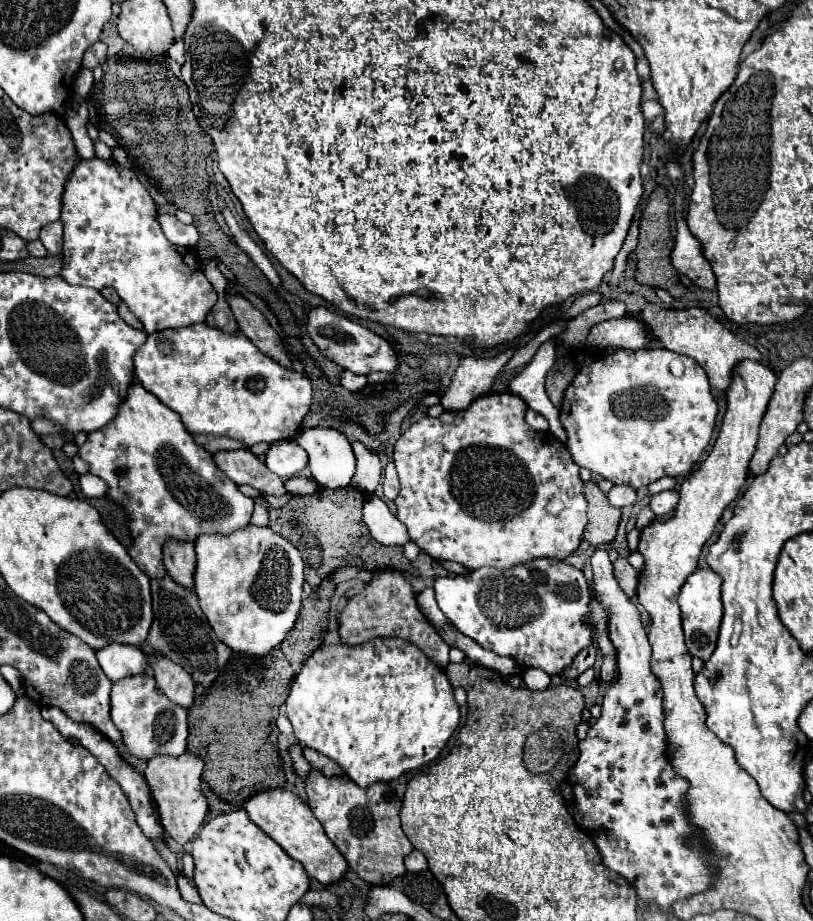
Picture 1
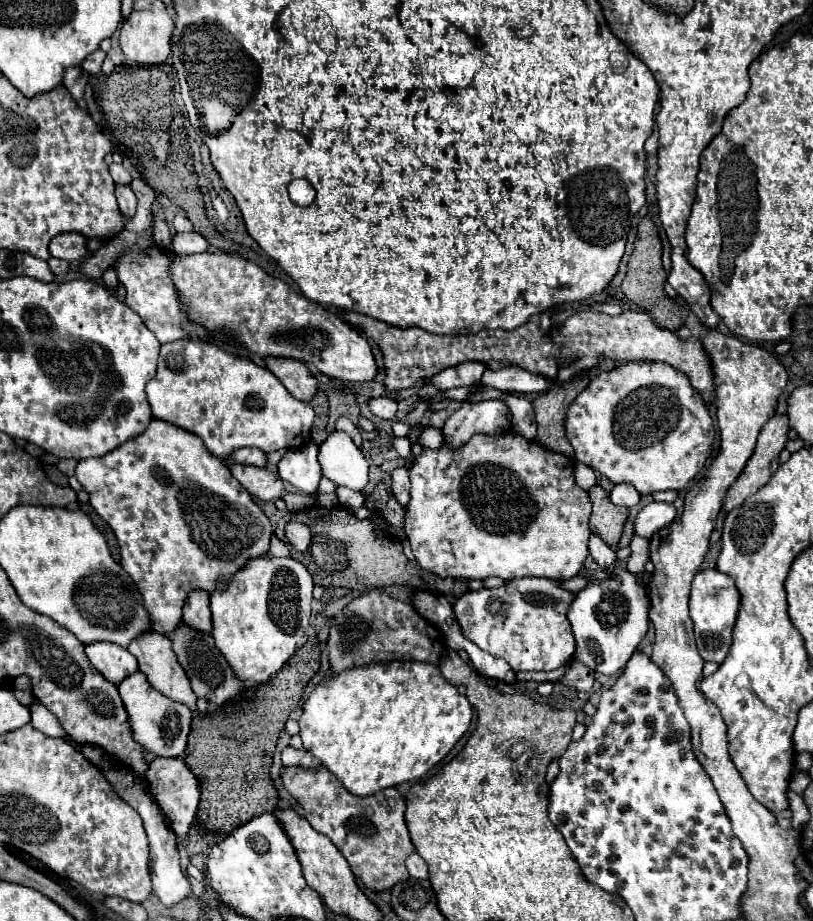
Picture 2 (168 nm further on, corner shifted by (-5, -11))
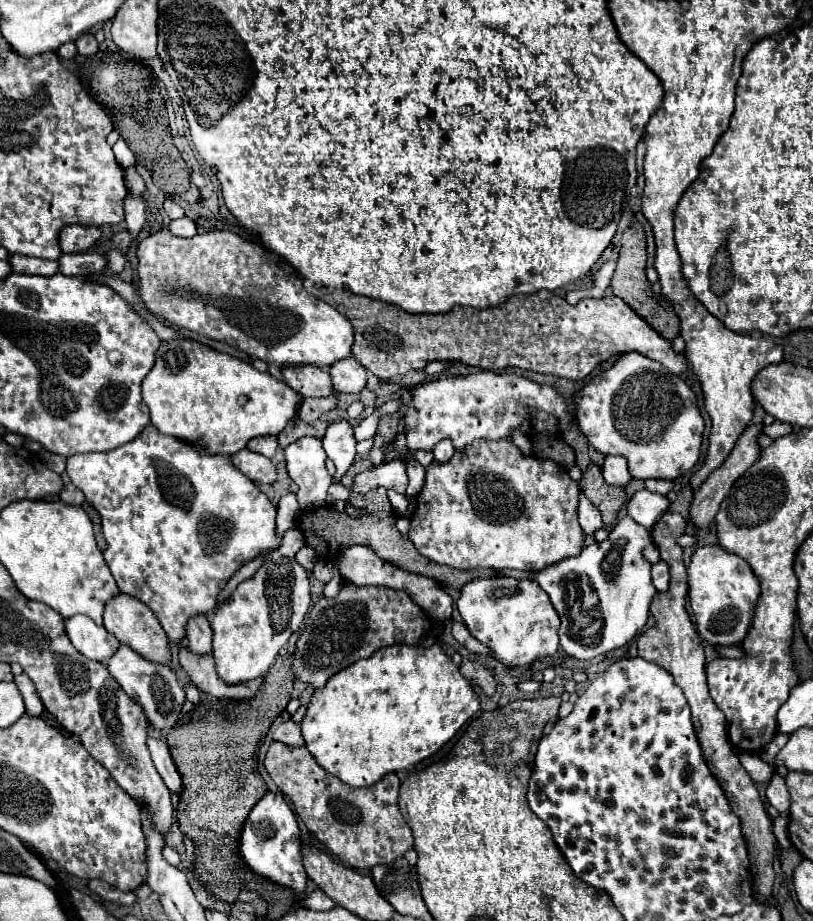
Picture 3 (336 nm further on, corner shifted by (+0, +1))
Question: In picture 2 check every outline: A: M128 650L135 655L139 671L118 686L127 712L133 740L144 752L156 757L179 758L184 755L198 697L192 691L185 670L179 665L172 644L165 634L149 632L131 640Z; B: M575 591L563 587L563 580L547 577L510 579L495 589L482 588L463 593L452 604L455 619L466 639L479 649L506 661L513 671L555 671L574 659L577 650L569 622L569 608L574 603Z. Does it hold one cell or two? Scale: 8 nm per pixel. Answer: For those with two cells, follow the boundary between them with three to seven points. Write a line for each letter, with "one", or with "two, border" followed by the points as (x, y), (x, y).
A: two, border (139, 670), (144, 674), (146, 680), (160, 693), (185, 705), (193, 714)
B: one

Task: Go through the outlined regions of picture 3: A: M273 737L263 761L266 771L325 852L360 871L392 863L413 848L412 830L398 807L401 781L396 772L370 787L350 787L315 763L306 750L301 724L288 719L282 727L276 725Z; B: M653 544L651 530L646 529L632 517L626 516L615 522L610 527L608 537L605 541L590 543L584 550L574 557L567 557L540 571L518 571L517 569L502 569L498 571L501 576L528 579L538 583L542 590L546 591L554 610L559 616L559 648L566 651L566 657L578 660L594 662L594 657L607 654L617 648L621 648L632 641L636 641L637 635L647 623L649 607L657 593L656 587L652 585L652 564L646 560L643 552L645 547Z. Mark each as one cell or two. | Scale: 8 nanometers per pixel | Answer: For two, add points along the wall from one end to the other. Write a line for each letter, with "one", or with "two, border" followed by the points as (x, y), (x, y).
A: two, border (274, 740), (279, 740), (292, 746), (304, 746)
B: one

